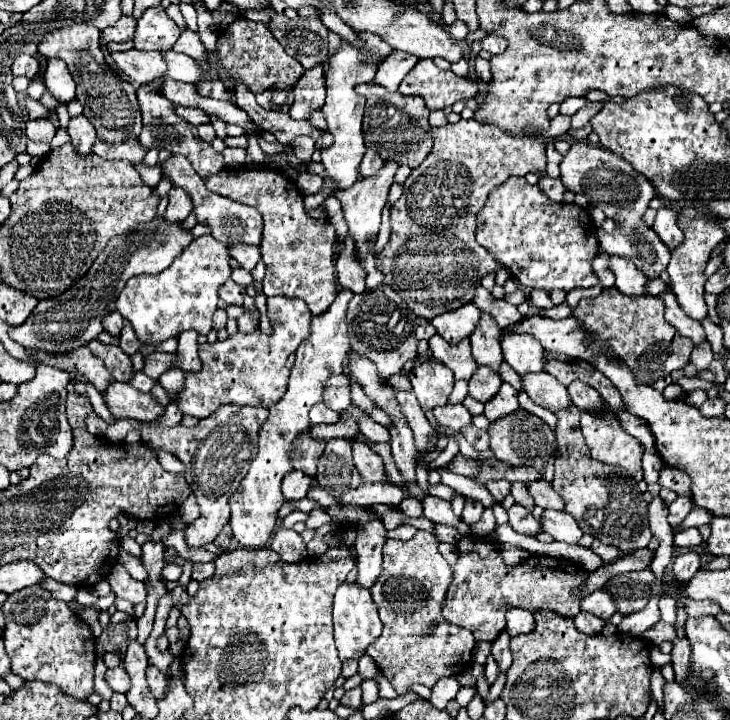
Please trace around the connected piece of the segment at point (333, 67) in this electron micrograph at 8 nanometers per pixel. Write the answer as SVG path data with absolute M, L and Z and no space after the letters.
M362 34L366 40L364 48L354 48L346 42L342 42L340 50L330 56L330 70L326 74L326 104L322 106L324 118L328 122L328 132L332 134L334 142L328 148L322 148L322 164L330 176L330 180L338 186L338 190L350 188L358 180L358 166L362 162L362 156L366 152L364 140L362 140L362 116L364 116L364 98L354 92L356 84L370 82L376 72L376 64L386 58L392 48L374 34Z

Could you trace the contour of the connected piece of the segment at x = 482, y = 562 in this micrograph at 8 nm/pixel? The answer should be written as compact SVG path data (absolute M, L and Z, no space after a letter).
M464 536L458 542L458 560L452 566L454 580L448 588L442 614L450 624L468 628L476 640L492 642L506 628L506 610L510 606L524 610L552 610L560 616L574 618L580 612L580 600L572 596L572 588L580 586L588 572L562 564L548 556L530 556L518 566L506 566L500 552L486 538Z

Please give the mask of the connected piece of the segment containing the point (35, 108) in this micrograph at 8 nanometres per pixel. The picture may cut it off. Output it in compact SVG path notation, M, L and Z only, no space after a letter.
M27 97L25 101L24 106L26 106L30 120L48 117L47 109L38 100Z

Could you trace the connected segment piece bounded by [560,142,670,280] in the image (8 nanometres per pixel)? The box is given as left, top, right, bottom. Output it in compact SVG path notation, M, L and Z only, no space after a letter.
M574 142L560 164L560 180L568 190L576 194L586 194L588 202L594 208L600 208L608 218L618 222L616 232L600 238L600 248L604 252L630 258L638 266L638 270L642 270L642 274L646 274L646 278L650 280L658 278L666 270L670 262L670 250L664 246L658 234L642 222L642 214L648 202L656 196L654 186L648 182L646 176L638 174L628 162L608 152L606 148L590 146L586 142Z

